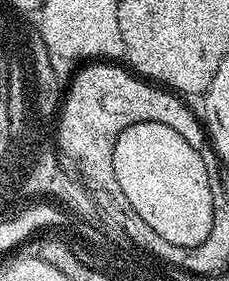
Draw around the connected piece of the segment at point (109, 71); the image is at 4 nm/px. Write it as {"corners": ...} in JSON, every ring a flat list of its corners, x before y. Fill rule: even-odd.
{"corners":[[95,61,80,67,83,68,76,73,71,88,68,91,66,88,61,99,61,110,57,115,58,150,68,164,71,162,79,170,78,178,85,184,86,190,107,215,117,221,117,225,125,225,127,221,135,223,131,207,123,203,123,195,119,195,115,179,111,179,111,143,115,143,119,127,127,127,127,123,146,119,163,120,163,123,175,126,191,143,199,143,200,150,208,154,213,149,209,136,204,125,196,119,194,112,178,94,162,86,152,85,126,70,123,72,119,65,107,61]]}

